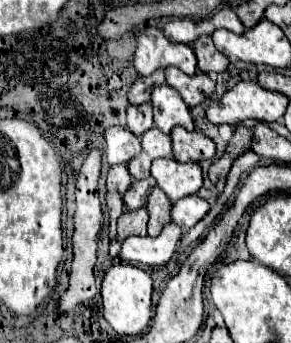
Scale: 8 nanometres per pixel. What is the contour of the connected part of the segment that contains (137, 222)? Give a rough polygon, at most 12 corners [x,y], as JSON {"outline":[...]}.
{"outline":[[147,209],[125,211],[113,245],[147,235]]}

